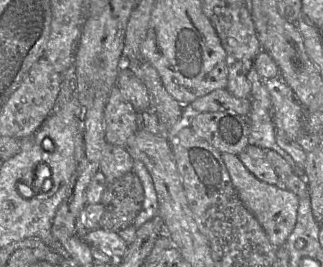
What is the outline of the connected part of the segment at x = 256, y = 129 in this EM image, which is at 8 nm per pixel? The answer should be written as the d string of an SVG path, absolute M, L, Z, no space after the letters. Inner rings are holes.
M255 67L250 69L247 77L251 83L251 110L247 116L251 125L249 145L277 152L291 165L293 173L304 178L304 167L298 167L290 155L282 150L276 142L276 128L271 118L270 95L261 82L261 77Z

